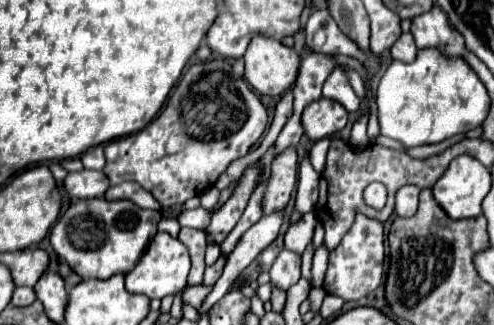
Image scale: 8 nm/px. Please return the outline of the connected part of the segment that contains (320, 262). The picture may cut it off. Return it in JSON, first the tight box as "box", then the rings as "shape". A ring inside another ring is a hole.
{"box":[313,246,329,286],"shape":[[[321,246],[315,256],[313,256],[313,286],[321,286],[323,284],[323,278],[325,278],[325,268],[327,268],[327,256],[329,252],[325,250],[325,246]]]}

